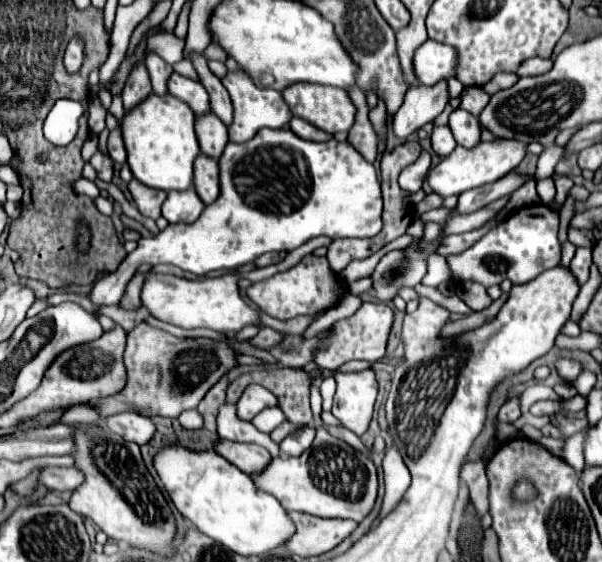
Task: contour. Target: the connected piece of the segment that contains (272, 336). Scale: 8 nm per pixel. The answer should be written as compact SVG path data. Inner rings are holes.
M263 328L263 330L259 330L259 334L251 340L255 346L261 346L261 348L269 348L269 346L273 346L273 344L279 344L283 340L283 336L279 334L279 332L275 332L273 328Z

